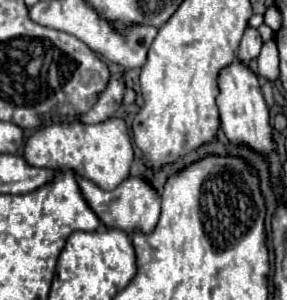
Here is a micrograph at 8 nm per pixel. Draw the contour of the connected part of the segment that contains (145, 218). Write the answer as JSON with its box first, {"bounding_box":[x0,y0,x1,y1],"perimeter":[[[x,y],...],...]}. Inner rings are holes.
{"bounding_box":[76,174,160,234],"perimeter":[[[76,174],[76,180],[78,180],[80,192],[82,192],[86,204],[100,218],[100,222],[106,224],[106,228],[124,230],[126,234],[134,234],[134,232],[150,234],[156,228],[156,222],[160,216],[160,198],[158,198],[158,192],[154,188],[150,188],[144,180],[130,176],[116,190],[110,190],[110,192],[98,188],[94,182],[90,182],[88,178],[82,178],[78,174]]]}

